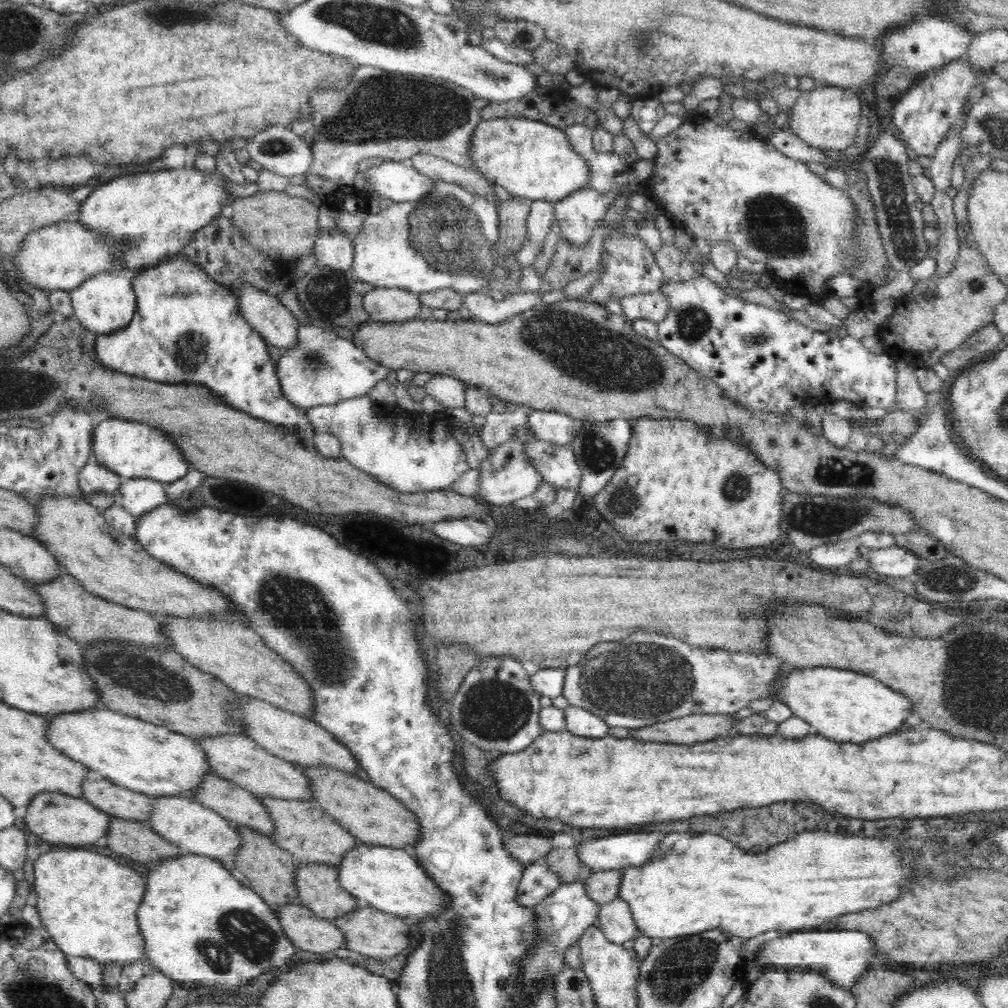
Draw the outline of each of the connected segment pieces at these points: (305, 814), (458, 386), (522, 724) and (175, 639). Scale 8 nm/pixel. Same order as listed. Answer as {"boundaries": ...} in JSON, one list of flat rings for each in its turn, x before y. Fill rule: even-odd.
{"boundaries":[[[262,797,263,807,274,821,273,841,292,854,297,863,322,863,337,867,342,857,359,844,357,838,350,834,329,815,323,812,314,801]],[[435,375,426,382,424,391,426,391,426,395,439,401,446,408,464,408,465,385,456,377]],[[484,658,464,677,449,703,449,728,457,740,486,753,514,754,526,750,545,731,539,723,541,697,531,685,532,667,512,658]],[[161,615,164,622,163,632,171,640,172,649,179,652,192,666,215,675,224,684,240,695,260,698,286,711,310,717,313,713,314,695,310,685,290,666,277,652,266,646,261,636,250,630,244,619,214,619,214,617,184,618,170,615]]]}

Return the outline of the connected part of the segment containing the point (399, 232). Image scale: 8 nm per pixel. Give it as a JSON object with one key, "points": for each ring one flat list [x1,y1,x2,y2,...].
{"points":[[432,178,432,192,422,198,422,200,416,200,412,202,395,202,394,204,381,210,380,212,370,213,368,211,366,218,361,225,360,232,353,239,354,245,354,258,352,261,352,272,356,275,358,283,368,283,374,285,375,288,394,288,403,289,413,293,421,295,426,291,436,291,439,289,453,289,459,291,462,294,470,294,470,292,481,292,481,289,487,287,494,291,501,291,506,295,518,294,519,279,522,274,522,267,517,263,515,254,500,255,497,254,496,246,499,241,499,218,497,213,498,205,491,202,487,198,480,196,479,194,472,194,469,190,466,190,463,186,458,186,453,182,446,182,444,180,435,180]]}

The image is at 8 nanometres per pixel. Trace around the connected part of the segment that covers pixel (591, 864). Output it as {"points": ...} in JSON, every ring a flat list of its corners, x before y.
{"points":[[618,832,576,845,579,861,593,872,622,870,649,861,659,845,659,836,652,832]]}

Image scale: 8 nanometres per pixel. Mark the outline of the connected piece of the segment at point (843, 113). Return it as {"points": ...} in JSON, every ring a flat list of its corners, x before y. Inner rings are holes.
{"points":[[817,85,812,90,802,92,796,99,786,128,808,146,836,155,852,146,862,115,862,103,852,89]]}

